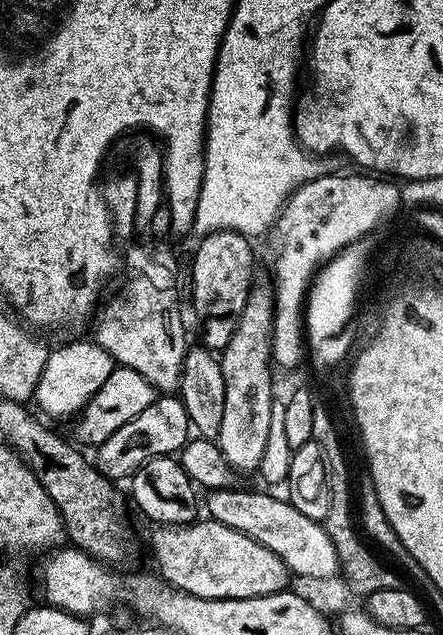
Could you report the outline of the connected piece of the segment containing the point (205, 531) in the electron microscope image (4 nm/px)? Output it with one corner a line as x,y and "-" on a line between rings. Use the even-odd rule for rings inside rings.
196,520
185,526
156,525
152,529
154,569
168,586
205,599
256,598
288,589
287,566
269,548
225,524
206,521

